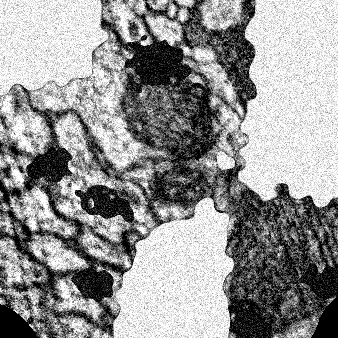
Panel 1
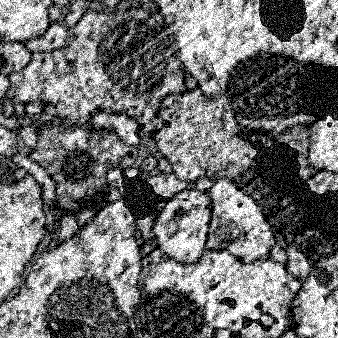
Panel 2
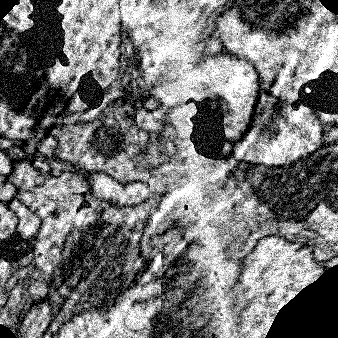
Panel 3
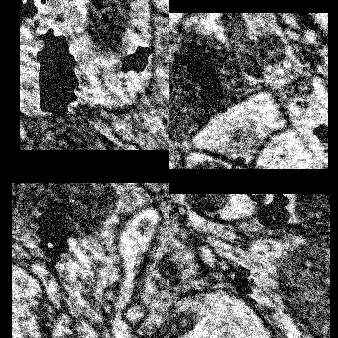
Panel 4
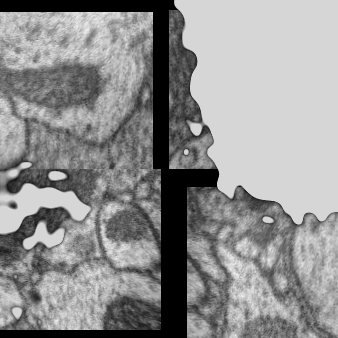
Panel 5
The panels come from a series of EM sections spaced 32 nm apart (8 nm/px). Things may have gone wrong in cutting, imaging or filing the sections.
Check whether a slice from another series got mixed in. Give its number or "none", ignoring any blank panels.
1

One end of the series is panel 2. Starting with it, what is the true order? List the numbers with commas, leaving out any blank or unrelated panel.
2, 3, 5, 4

